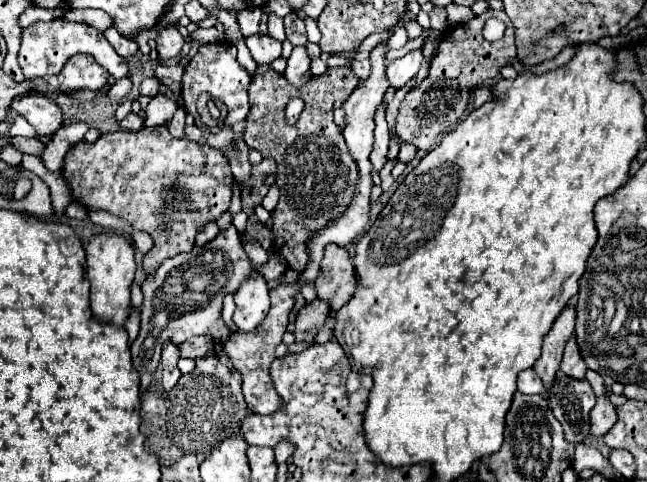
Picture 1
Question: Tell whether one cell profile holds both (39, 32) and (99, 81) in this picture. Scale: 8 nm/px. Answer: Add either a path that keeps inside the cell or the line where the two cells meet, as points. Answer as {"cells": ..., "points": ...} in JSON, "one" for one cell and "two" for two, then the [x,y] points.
{"cells":"two","points":[[39,80],[57,76],[63,70],[65,63],[71,57],[78,54],[93,56],[99,65],[107,69],[110,76]]}

